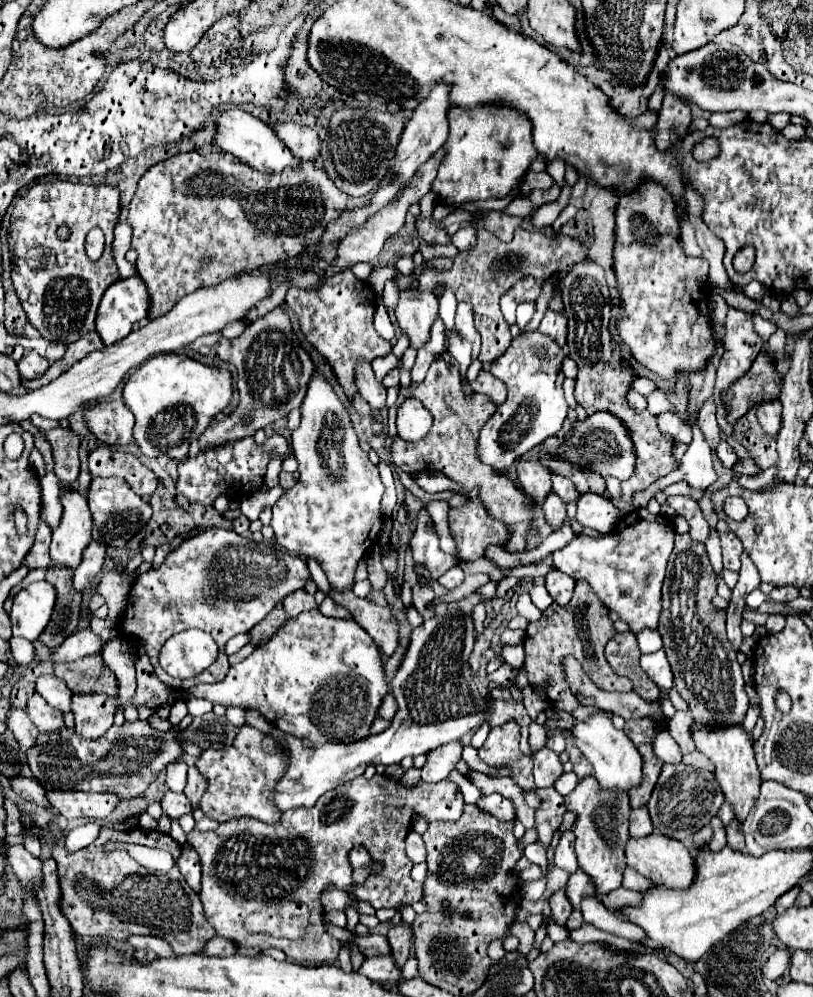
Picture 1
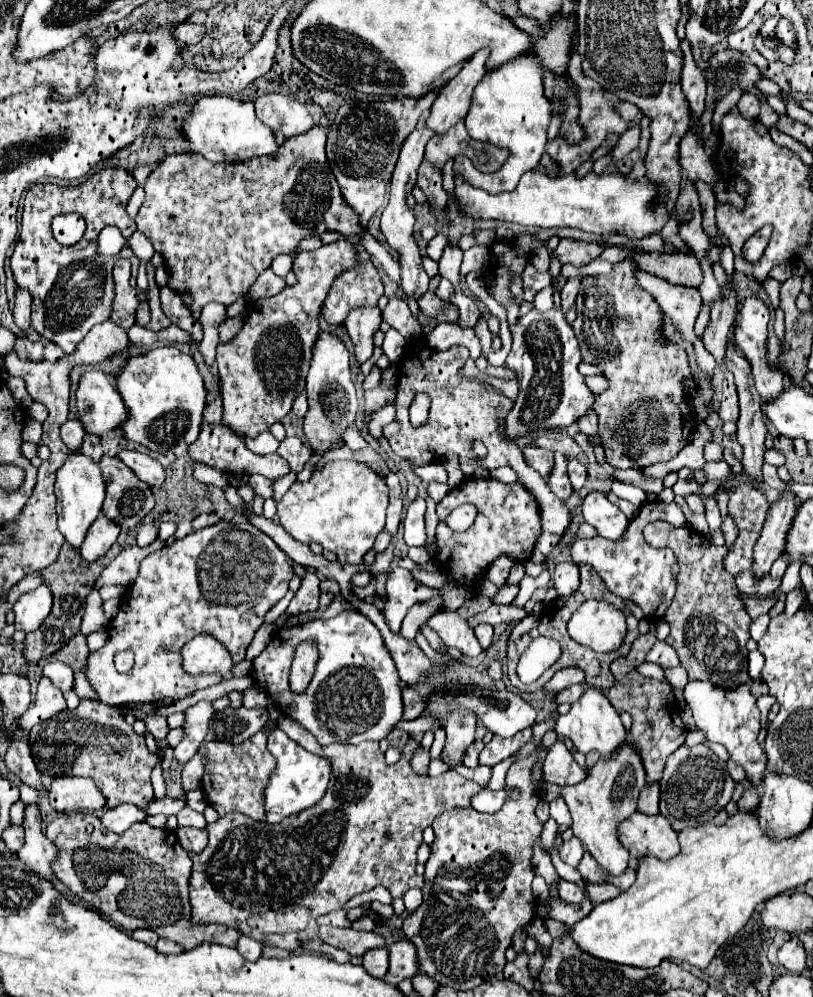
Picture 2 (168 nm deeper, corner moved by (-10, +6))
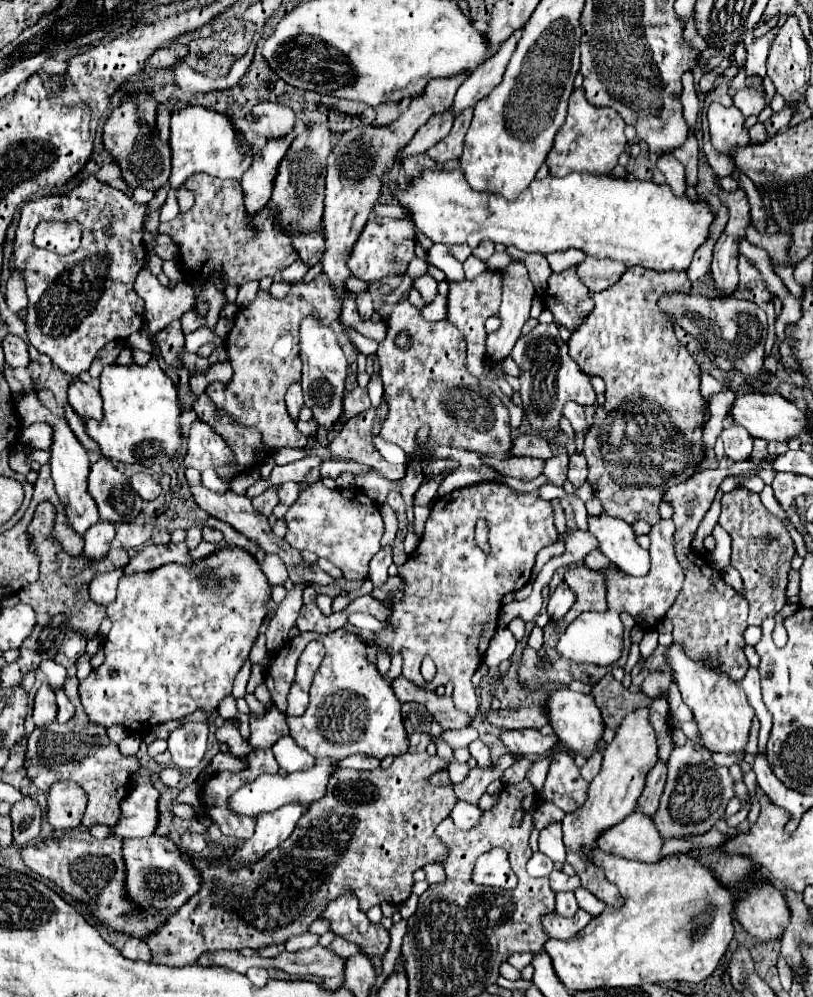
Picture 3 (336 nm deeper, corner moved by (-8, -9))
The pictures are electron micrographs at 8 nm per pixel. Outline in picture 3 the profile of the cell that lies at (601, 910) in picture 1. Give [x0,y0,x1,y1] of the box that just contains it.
[528,851,554,877]

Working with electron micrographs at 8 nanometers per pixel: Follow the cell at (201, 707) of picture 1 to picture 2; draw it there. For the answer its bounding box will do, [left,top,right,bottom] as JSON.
[174,700,214,764]

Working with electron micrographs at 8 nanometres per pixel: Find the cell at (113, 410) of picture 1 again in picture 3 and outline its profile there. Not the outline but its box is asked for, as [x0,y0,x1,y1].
[68,381,102,421]

